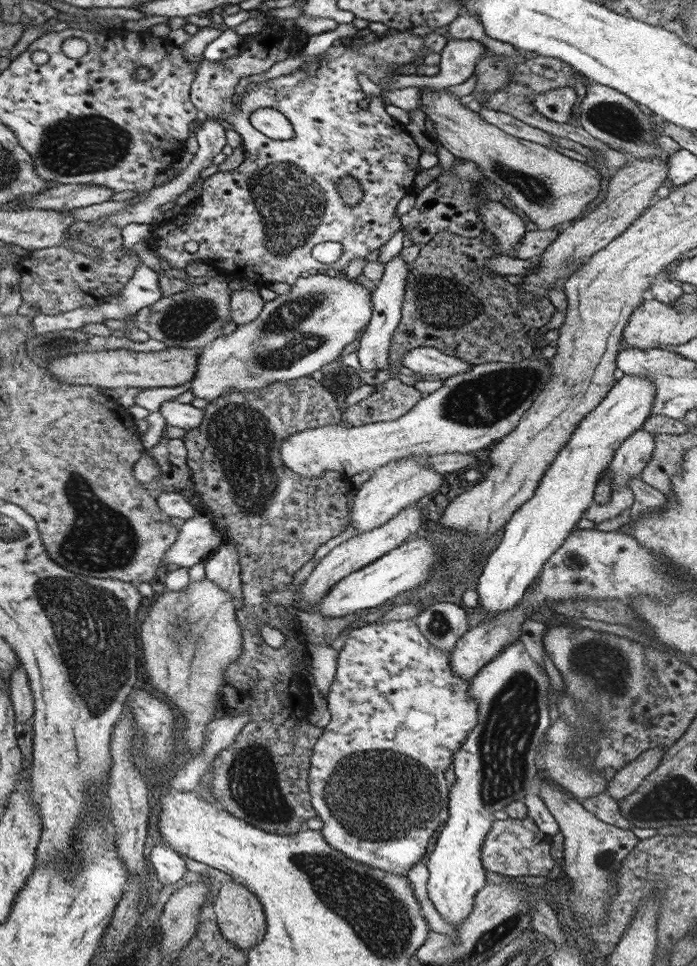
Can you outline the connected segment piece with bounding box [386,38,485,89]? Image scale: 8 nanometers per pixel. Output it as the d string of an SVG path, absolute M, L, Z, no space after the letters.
M449 38L439 52L439 70L433 77L418 75L393 75L387 77L388 88L402 89L426 86L443 89L461 84L473 74L475 63L485 57L485 47L476 40L455 40Z

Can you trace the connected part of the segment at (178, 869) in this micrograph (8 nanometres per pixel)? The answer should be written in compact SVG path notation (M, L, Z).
M163 844L155 845L151 849L150 862L153 865L156 878L163 885L177 882L187 870L184 860L181 860L177 852Z

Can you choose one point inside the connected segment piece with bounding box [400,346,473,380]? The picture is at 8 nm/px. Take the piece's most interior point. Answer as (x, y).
(424, 360)

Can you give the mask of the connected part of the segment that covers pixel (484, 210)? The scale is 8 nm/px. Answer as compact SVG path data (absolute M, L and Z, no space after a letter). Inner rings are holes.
M485 201L476 211L483 228L494 236L498 254L515 258L512 252L525 232L524 217L502 201Z

